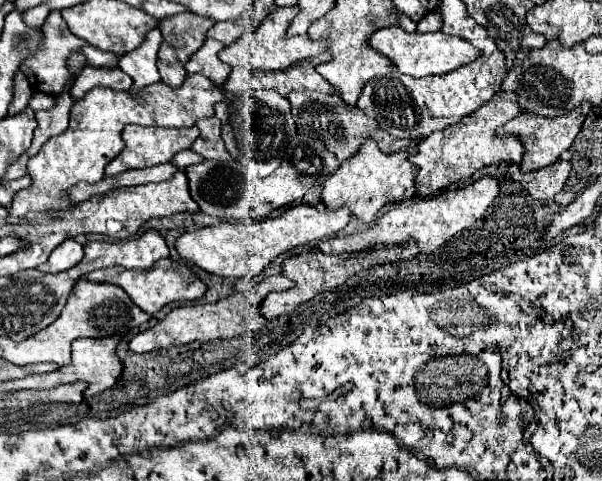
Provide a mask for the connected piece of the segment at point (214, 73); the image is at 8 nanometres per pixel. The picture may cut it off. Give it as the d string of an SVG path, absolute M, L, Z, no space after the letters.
M206 38L206 42L186 62L186 70L200 72L200 74L208 76L214 82L214 86L222 86L230 74L230 66L226 66L218 58L218 52L222 48L224 48L222 42L218 42L214 38Z

